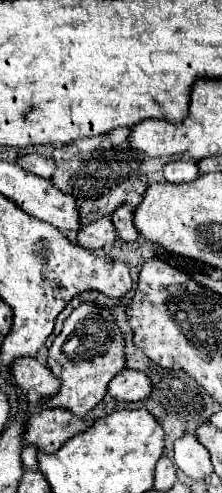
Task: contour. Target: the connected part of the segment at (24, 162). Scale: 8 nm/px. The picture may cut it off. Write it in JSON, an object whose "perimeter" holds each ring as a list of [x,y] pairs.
{"perimeter":[[[26,154],[20,156],[16,160],[16,164],[24,170],[28,170],[30,174],[36,174],[40,178],[50,178],[54,174],[54,160],[46,158],[46,156],[38,156],[38,154]]]}

